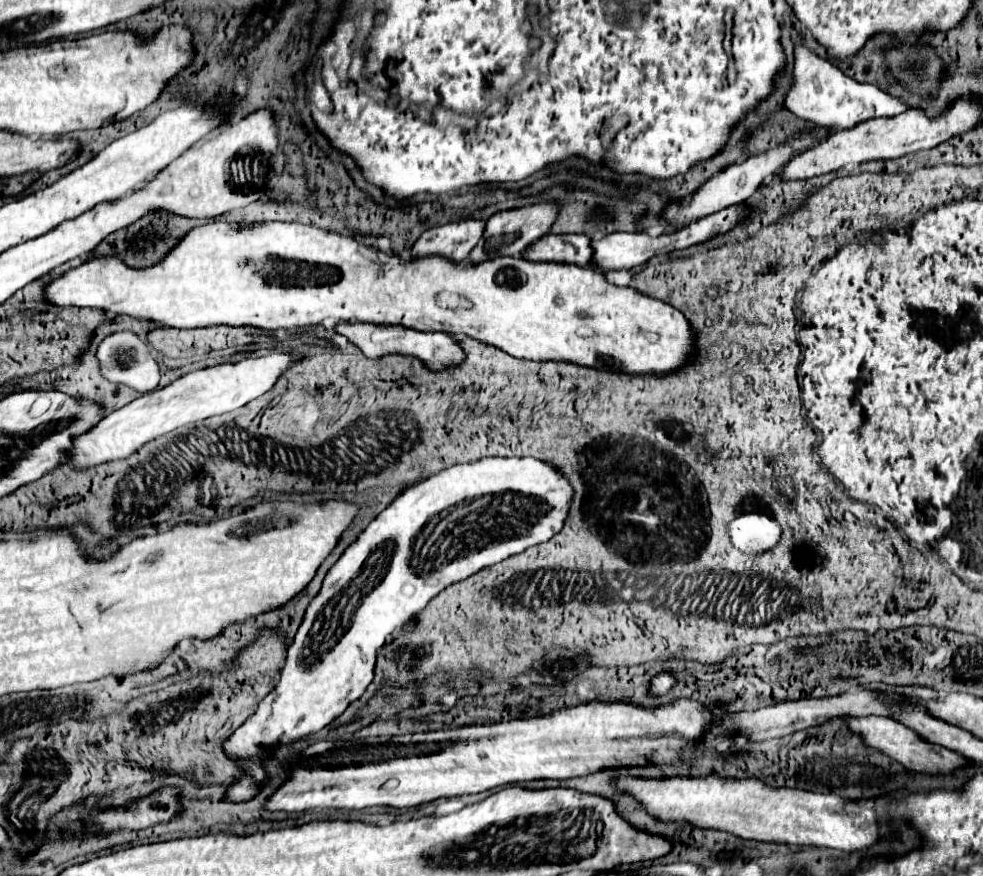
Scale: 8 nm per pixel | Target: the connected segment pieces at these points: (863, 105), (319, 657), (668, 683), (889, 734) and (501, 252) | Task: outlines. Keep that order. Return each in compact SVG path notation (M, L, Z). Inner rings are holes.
M802 44L796 46L796 62L794 62L794 84L788 92L786 106L798 118L826 126L836 130L852 128L860 122L880 118L880 116L896 116L908 110L908 104L898 100L896 96L884 92L876 84L862 84L848 78L842 70L838 70L830 60L818 58Z
M482 458L470 464L454 464L404 490L366 526L356 542L350 544L340 560L328 570L320 592L310 602L294 642L288 648L286 666L282 668L278 686L224 744L226 754L232 760L240 760L244 770L244 776L228 788L228 800L248 800L258 794L264 784L266 774L260 768L260 760L266 756L258 756L258 746L296 742L338 718L372 682L376 652L392 632L418 614L418 610L450 586L450 582L458 582L510 554L518 554L554 536L568 514L570 498L572 488L562 474L556 472L554 466L536 458ZM244 750L256 750L256 760L234 758Z
M660 672L656 674L652 680L650 680L650 686L648 686L648 698L650 700L656 700L656 698L662 698L666 694L670 694L670 690L678 684L678 678L674 672Z
M842 716L840 718L854 734L858 734L866 746L870 748L876 748L880 750L882 754L898 760L900 764L904 764L906 768L912 768L912 770L922 770L922 772L930 772L930 774L936 774L936 772L950 772L952 768L956 766L962 766L966 760L962 756L958 756L956 752L944 748L944 746L938 746L938 744L930 744L926 742L922 736L918 736L914 730L906 728L904 724L898 724L890 718L880 718L880 716Z
M542 202L542 204L528 206L528 208L494 214L492 218L486 220L484 234L482 234L480 242L476 244L476 248L470 252L468 262L478 264L478 262L486 262L486 260L494 260L498 256L518 256L524 248L528 248L532 242L536 242L550 230L550 226L556 218L556 212L558 212L558 206Z

